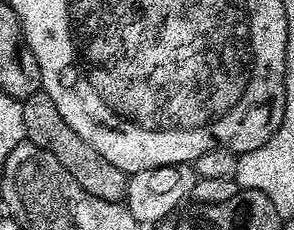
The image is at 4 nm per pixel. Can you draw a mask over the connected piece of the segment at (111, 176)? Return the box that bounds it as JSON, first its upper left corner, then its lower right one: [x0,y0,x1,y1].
[21,89,129,203]

